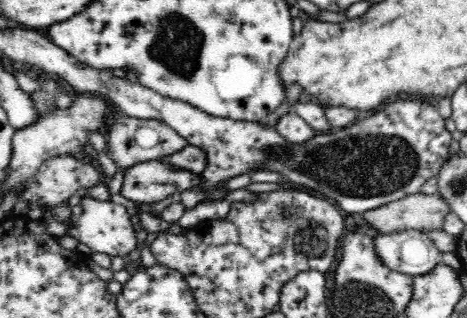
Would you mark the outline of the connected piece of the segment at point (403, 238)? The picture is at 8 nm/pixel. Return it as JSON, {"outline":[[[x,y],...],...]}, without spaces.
{"outline":[[[415,228],[389,234],[377,234],[370,250],[383,265],[412,277],[431,272],[442,260],[442,252],[424,231]]]}

